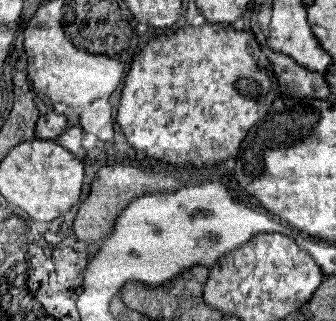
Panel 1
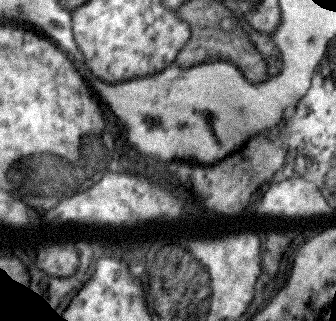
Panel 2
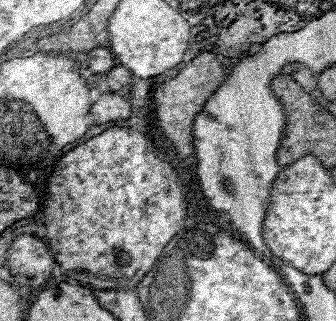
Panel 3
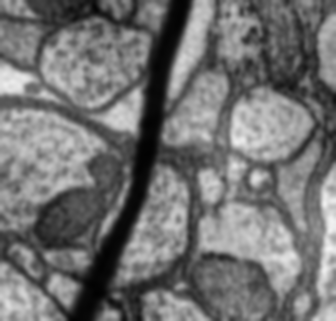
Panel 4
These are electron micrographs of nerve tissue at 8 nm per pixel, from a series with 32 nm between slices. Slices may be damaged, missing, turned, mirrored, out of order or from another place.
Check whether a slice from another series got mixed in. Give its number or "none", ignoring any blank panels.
none

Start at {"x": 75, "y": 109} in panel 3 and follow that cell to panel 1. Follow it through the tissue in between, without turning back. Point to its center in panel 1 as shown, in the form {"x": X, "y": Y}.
{"x": 59, "y": 73}

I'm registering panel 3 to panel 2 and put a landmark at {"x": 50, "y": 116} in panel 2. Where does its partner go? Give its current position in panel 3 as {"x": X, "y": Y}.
{"x": 222, "y": 287}

